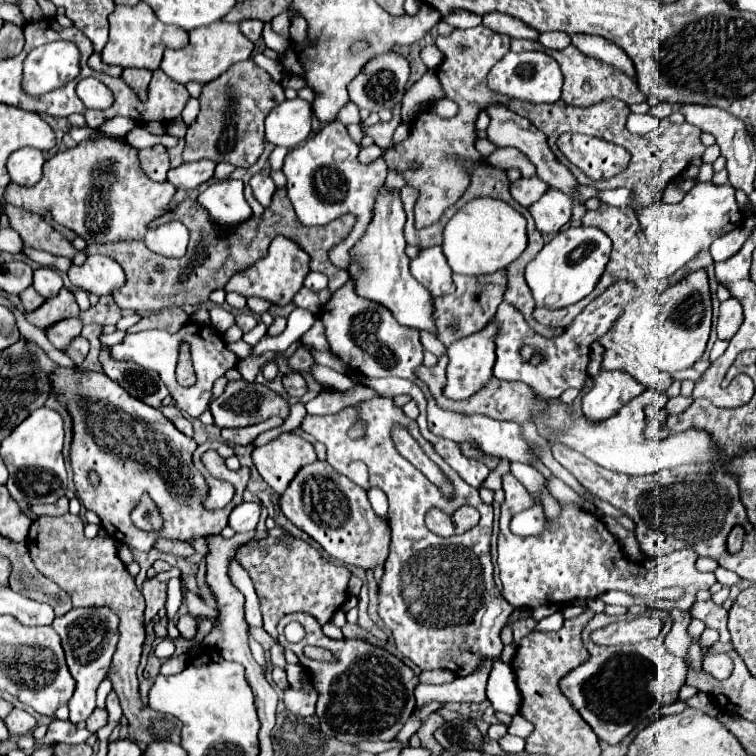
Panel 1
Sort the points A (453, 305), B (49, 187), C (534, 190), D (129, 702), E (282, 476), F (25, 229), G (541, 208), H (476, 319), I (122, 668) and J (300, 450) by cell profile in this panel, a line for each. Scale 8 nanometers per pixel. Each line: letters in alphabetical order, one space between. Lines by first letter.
A H
B
C
D I
E J
F
G

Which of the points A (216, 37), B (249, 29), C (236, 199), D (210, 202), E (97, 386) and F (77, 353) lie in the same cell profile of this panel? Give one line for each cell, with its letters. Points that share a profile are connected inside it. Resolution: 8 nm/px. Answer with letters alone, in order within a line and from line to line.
A
B
C D
E
F

